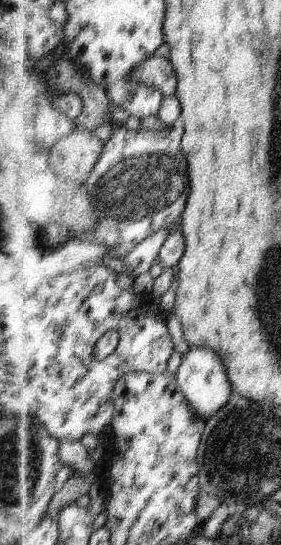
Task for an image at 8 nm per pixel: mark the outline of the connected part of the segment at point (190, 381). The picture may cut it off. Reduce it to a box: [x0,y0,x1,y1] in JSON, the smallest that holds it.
[176,346,234,421]

